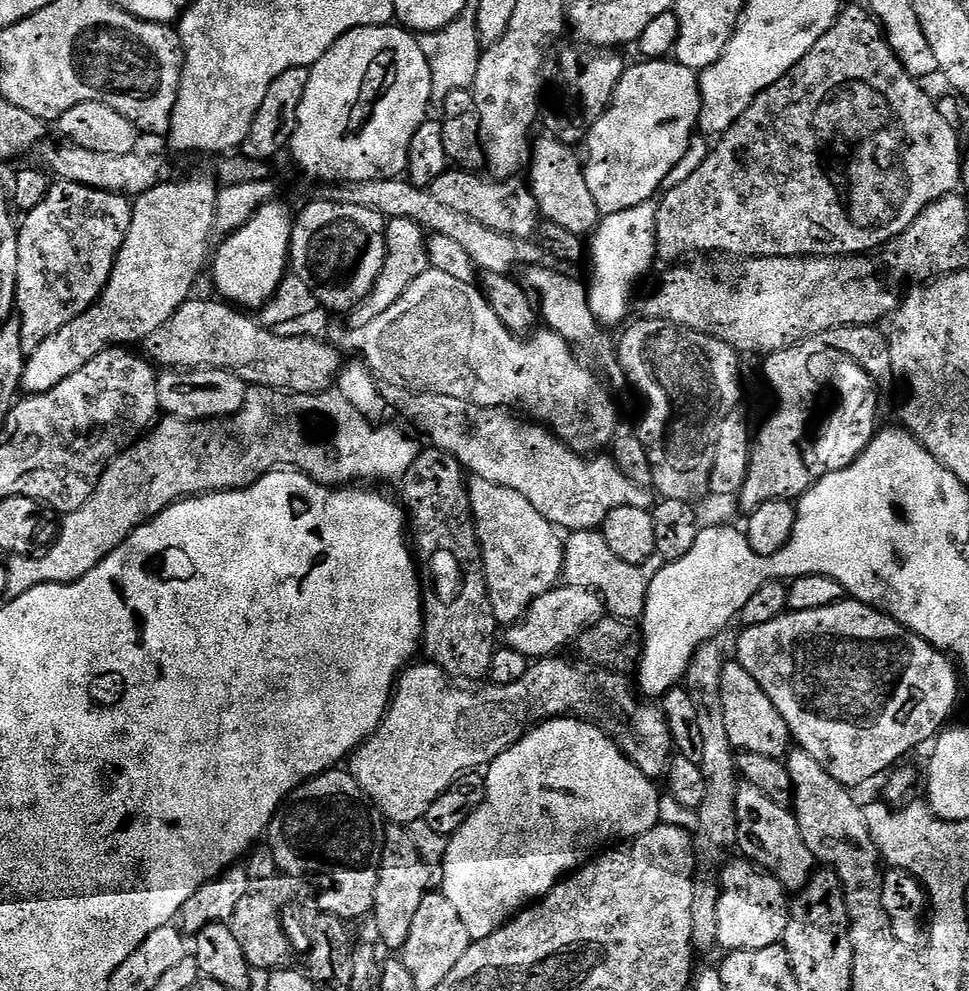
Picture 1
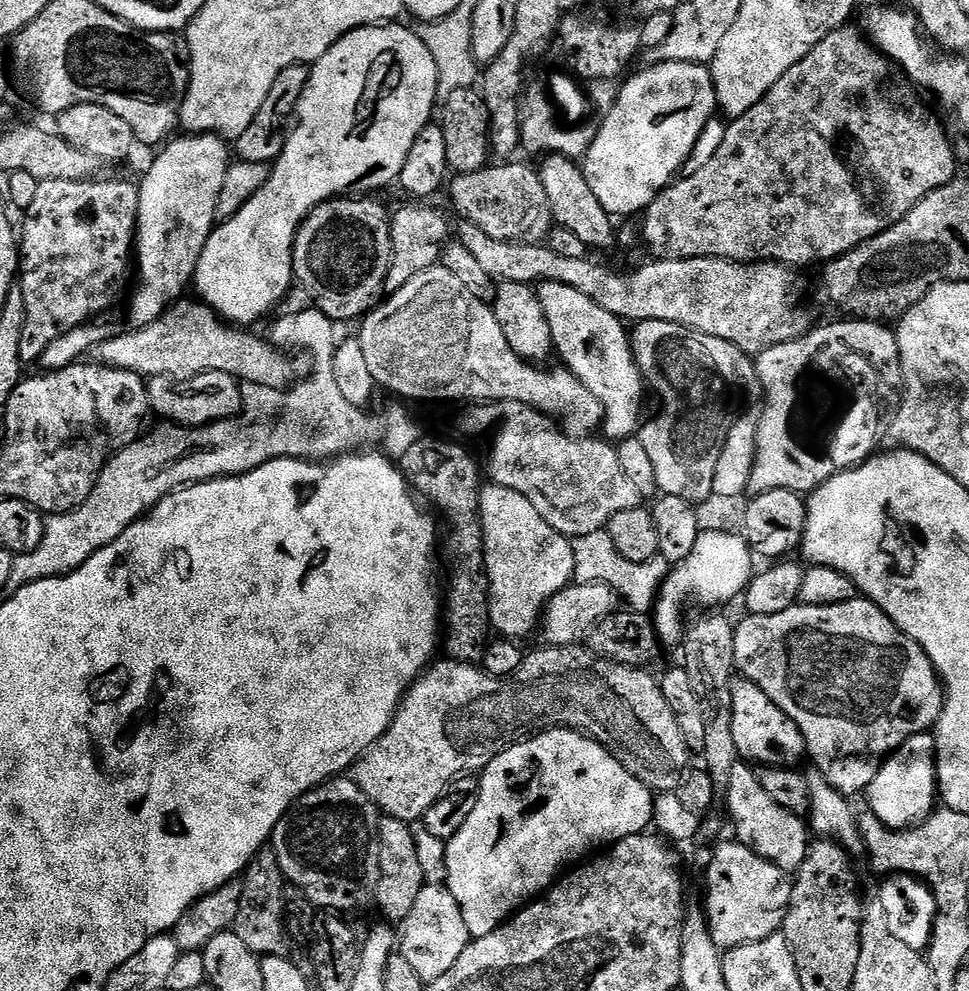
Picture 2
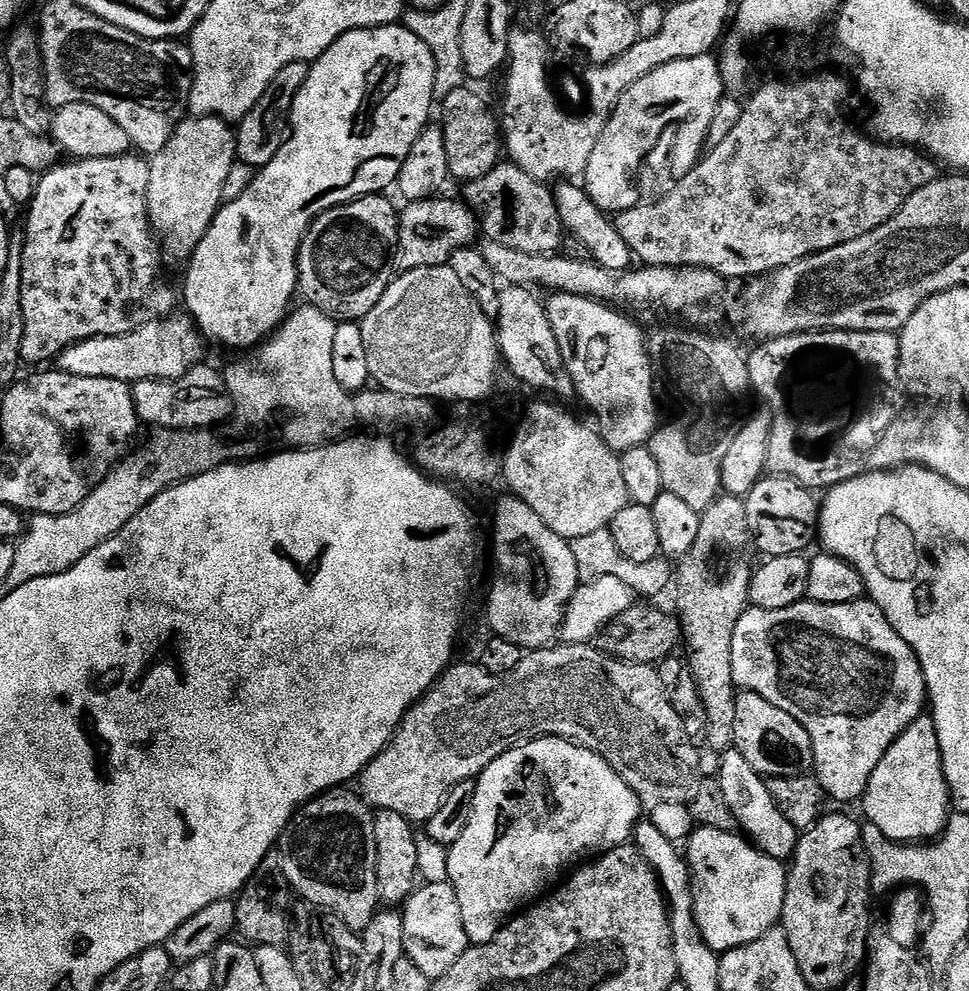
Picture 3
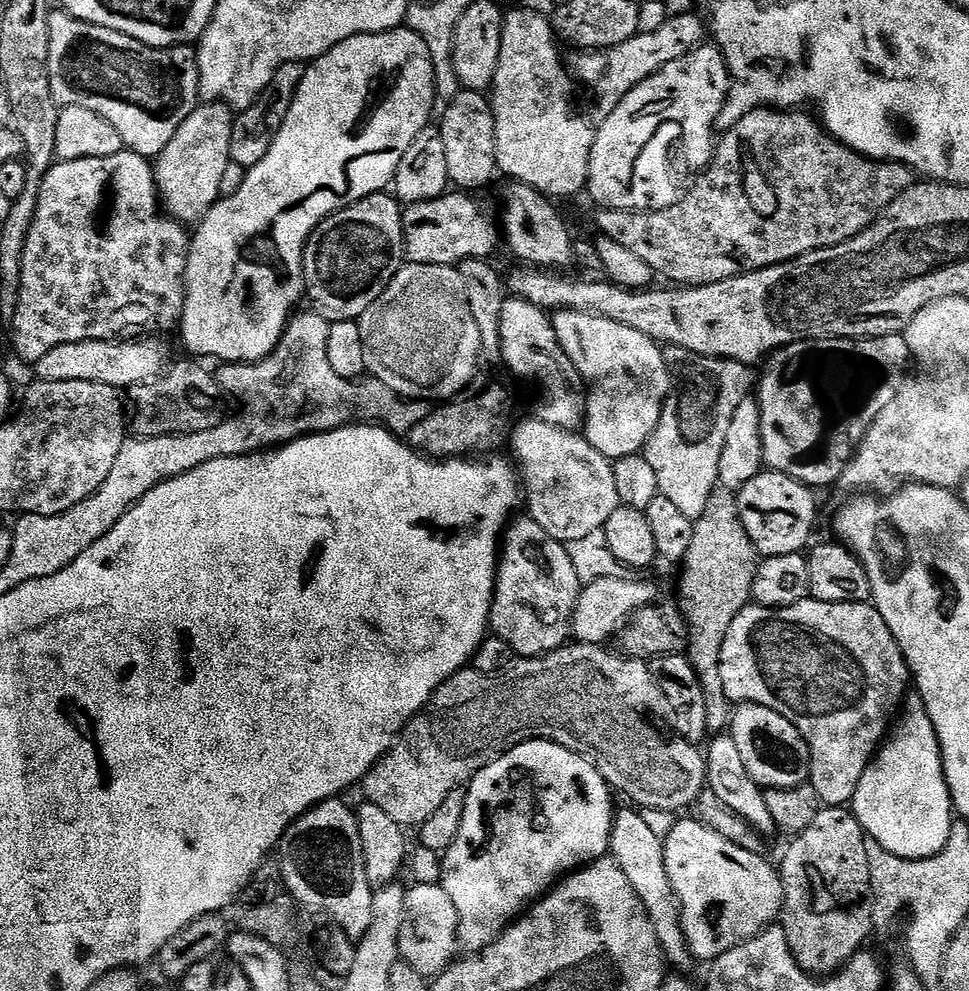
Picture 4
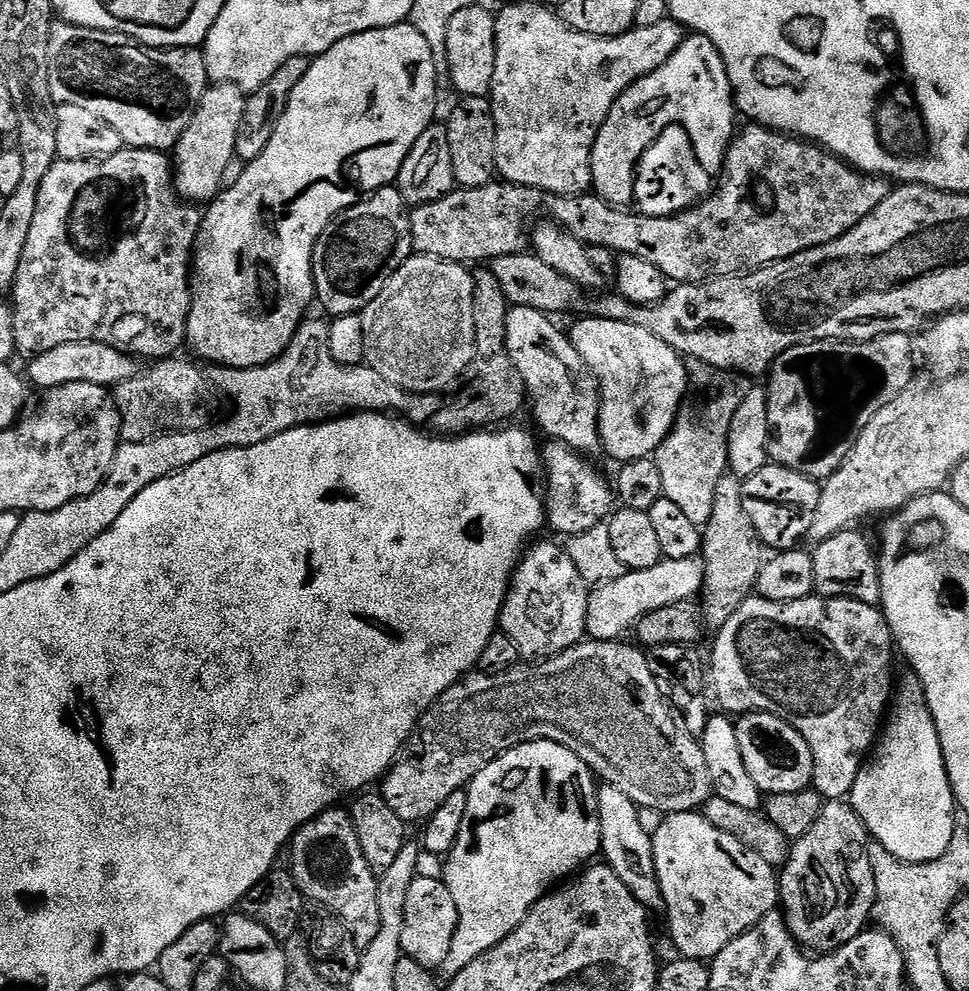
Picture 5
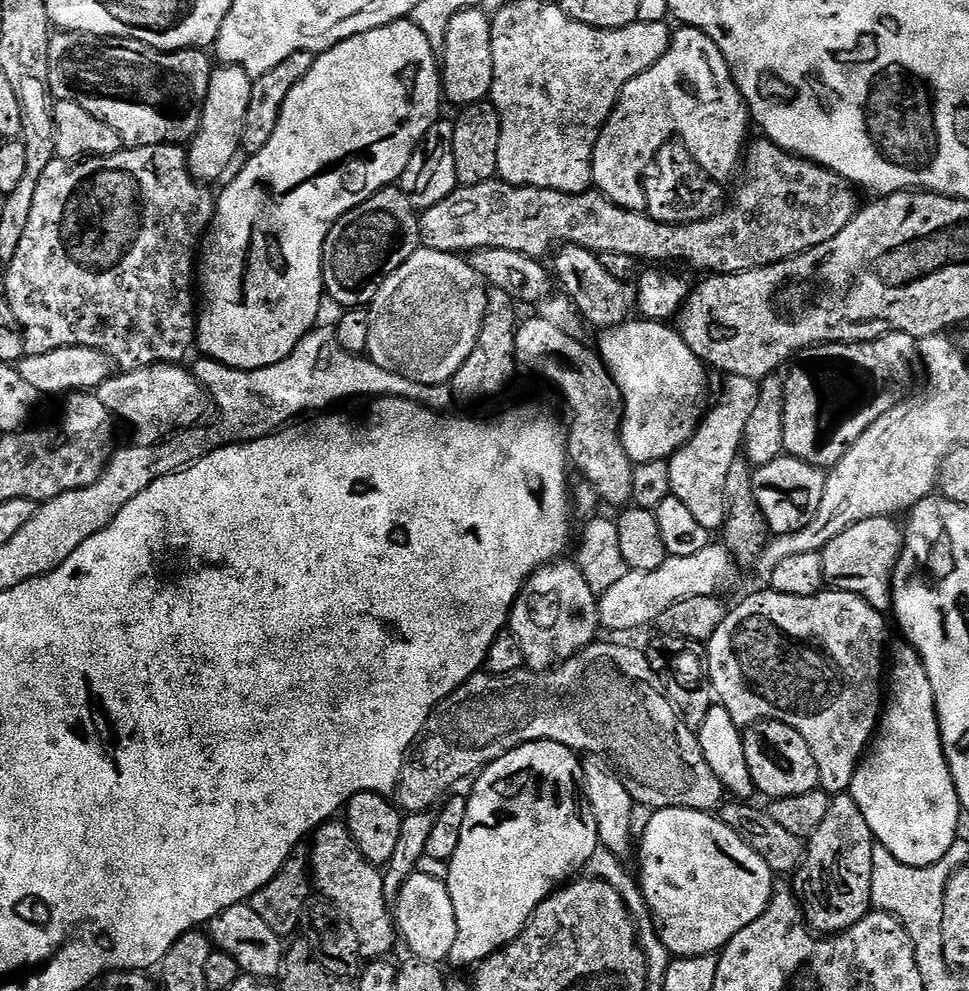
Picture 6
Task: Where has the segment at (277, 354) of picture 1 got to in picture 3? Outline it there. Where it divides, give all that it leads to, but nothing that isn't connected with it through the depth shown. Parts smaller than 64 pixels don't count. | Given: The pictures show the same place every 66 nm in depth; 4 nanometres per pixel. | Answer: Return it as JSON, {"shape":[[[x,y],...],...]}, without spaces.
{"shape":[[[173,314],[163,320],[151,320],[121,336],[95,336],[77,344],[71,344],[58,357],[59,371],[66,374],[78,374],[78,378],[114,378],[131,386],[138,380],[177,380],[182,378],[191,368],[197,367],[204,356],[206,341],[199,328],[187,314]]]}

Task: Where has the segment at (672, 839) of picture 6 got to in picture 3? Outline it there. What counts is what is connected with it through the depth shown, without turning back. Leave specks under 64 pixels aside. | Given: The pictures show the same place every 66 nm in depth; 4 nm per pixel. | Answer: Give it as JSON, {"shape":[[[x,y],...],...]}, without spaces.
{"shape":[[[697,827],[696,833],[688,840],[688,856],[686,852],[686,863],[690,869],[692,877],[692,905],[694,906],[694,918],[698,922],[698,930],[702,934],[702,938],[714,949],[717,954],[723,954],[746,946],[750,942],[754,942],[758,938],[762,938],[762,934],[766,934],[772,928],[777,927],[781,923],[784,915],[784,899],[786,898],[786,886],[788,885],[788,868],[783,863],[774,858],[770,858],[765,852],[761,852],[755,844],[749,842],[743,835],[737,834],[735,831],[723,832],[717,828]]]}

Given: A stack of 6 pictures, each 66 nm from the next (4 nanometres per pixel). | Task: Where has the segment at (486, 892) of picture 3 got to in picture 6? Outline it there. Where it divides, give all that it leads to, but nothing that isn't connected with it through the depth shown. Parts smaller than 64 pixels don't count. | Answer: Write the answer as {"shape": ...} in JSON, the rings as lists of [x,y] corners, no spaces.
{"shape":[[[539,740],[533,744],[523,744],[510,754],[495,760],[475,777],[472,792],[468,796],[466,806],[466,822],[462,822],[462,838],[458,838],[458,850],[454,850],[451,860],[448,861],[448,879],[446,881],[450,890],[450,902],[454,902],[454,918],[456,919],[457,934],[454,938],[454,950],[450,950],[447,958],[449,965],[456,968],[468,968],[479,966],[487,958],[493,956],[499,948],[505,948],[522,930],[528,925],[529,918],[538,910],[540,903],[551,896],[561,886],[567,885],[577,874],[583,873],[587,869],[590,858],[595,854],[597,848],[601,847],[598,838],[598,826],[594,822],[594,814],[590,810],[590,802],[584,793],[584,769],[582,760],[572,749],[562,746],[558,742],[549,740]]]}

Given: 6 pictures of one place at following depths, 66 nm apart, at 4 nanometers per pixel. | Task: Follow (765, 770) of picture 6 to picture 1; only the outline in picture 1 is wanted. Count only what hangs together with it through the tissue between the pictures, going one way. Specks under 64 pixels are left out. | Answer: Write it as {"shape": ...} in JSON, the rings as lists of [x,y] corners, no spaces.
{"shape":[[[739,662],[731,663],[723,665],[719,689],[722,719],[726,724],[726,732],[733,749],[737,753],[749,752],[759,756],[783,757],[790,744],[790,733],[782,714],[778,714],[766,690],[762,690],[762,686],[754,682],[752,675]]]}

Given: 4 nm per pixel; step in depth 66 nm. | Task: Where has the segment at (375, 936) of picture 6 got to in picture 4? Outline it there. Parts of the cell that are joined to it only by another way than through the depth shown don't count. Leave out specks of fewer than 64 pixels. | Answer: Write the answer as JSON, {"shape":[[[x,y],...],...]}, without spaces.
{"shape":[[[344,798],[315,804],[286,829],[278,845],[279,852],[284,887],[297,901],[305,900],[310,907],[328,912],[324,914],[345,930],[363,933],[372,910],[374,885],[366,874],[364,834],[355,807],[351,808]]]}

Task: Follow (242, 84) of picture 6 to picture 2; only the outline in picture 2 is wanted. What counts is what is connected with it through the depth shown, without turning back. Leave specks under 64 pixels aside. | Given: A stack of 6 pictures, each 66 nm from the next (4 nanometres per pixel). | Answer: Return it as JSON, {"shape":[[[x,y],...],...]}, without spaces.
{"shape":[[[211,134],[177,135],[169,139],[157,152],[160,153],[157,154],[156,161],[149,166],[144,181],[139,181],[138,184],[140,197],[136,215],[134,268],[135,271],[136,268],[140,271],[140,285],[133,290],[132,301],[128,304],[128,320],[133,329],[152,324],[181,299],[187,293],[184,291],[187,288],[189,291],[190,285],[195,281],[198,258],[202,258],[202,250],[218,223],[218,194],[222,194],[230,163],[229,145],[221,137]]]}

